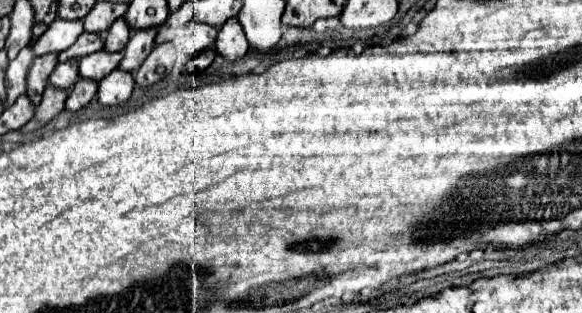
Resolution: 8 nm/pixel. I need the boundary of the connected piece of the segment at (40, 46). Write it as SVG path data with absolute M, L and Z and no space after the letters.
M55 19L49 29L37 39L33 45L35 55L47 55L47 53L61 53L69 49L77 37L83 33L83 23L81 21L63 21Z

